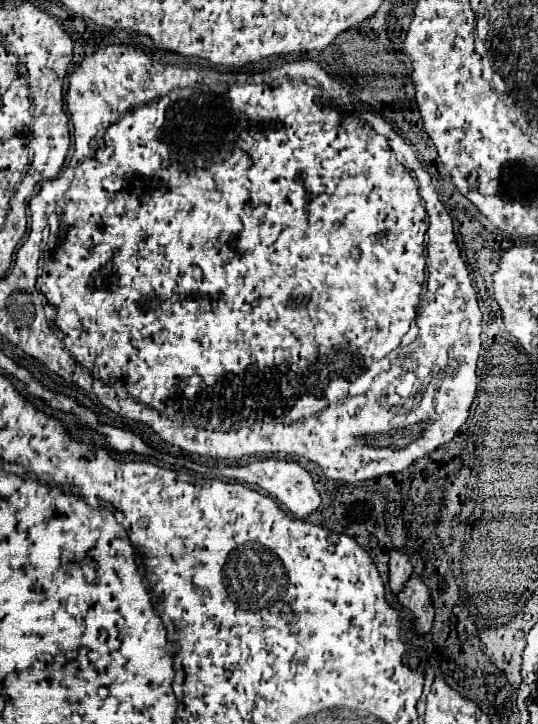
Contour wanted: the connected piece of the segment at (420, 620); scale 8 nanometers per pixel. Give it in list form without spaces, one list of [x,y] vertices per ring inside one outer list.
[[[411,574],[411,578],[403,584],[403,590],[397,594],[397,598],[415,616],[417,630],[423,634],[429,632],[435,618],[435,608],[431,600],[431,588],[419,578],[419,574]]]

